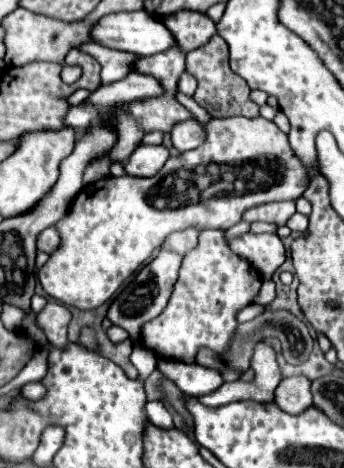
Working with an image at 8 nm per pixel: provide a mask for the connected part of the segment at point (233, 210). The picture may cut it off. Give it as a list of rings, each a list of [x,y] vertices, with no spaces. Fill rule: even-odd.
[[[236,116],[236,118],[212,118],[212,120],[206,122],[202,128],[204,128],[204,132],[206,132],[204,144],[200,144],[198,148],[188,150],[188,152],[184,152],[184,154],[178,154],[178,156],[174,156],[174,158],[168,158],[168,162],[162,166],[162,170],[160,170],[156,176],[152,176],[152,178],[136,178],[136,176],[128,176],[128,174],[124,174],[124,176],[120,176],[120,178],[116,178],[116,176],[106,176],[104,180],[92,182],[92,184],[88,184],[88,186],[84,186],[84,188],[80,190],[80,194],[74,198],[74,204],[70,204],[70,210],[66,212],[66,216],[54,224],[56,230],[60,232],[60,238],[62,238],[62,240],[60,240],[60,248],[50,254],[48,262],[46,262],[46,264],[40,268],[40,272],[38,272],[38,280],[40,280],[40,284],[44,284],[44,292],[46,292],[48,296],[60,300],[60,302],[66,304],[66,306],[76,306],[76,308],[80,308],[80,310],[98,308],[98,306],[102,306],[104,302],[108,302],[108,300],[112,298],[112,294],[120,288],[120,284],[122,284],[130,274],[134,274],[142,262],[150,260],[152,252],[156,252],[156,250],[160,248],[160,244],[166,240],[166,236],[170,236],[172,232],[182,232],[182,230],[186,230],[186,228],[190,228],[190,226],[196,228],[198,232],[200,232],[200,230],[208,230],[208,228],[212,228],[212,230],[228,230],[230,226],[238,224],[238,222],[242,220],[242,214],[244,214],[248,208],[252,208],[252,206],[260,206],[260,204],[268,204],[268,202],[280,202],[280,200],[296,200],[296,198],[302,196],[304,190],[308,188],[312,174],[318,172],[318,162],[316,162],[316,166],[312,166],[312,168],[300,164],[300,158],[292,152],[292,148],[290,148],[290,144],[288,144],[288,136],[286,136],[272,120],[266,120],[266,118],[262,118],[262,116],[258,116],[258,118],[244,118],[244,116]],[[88,298],[98,298],[98,302],[96,302],[96,304],[90,304]]]

